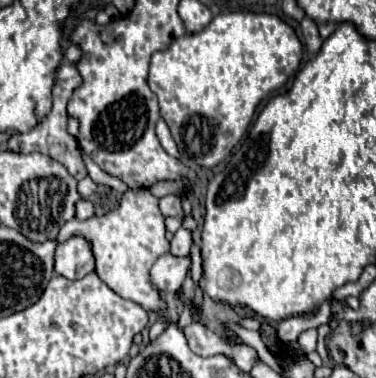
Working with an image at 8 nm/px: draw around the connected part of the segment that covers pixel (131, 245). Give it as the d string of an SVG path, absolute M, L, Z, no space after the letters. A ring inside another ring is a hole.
M128 190L122 198L122 204L108 212L106 216L92 216L84 222L72 218L68 220L58 234L58 242L64 242L72 234L82 234L94 250L96 272L98 276L122 298L128 298L140 304L144 310L166 310L166 300L150 282L150 268L158 256L170 250L166 240L164 216L158 208L158 198L150 190Z

